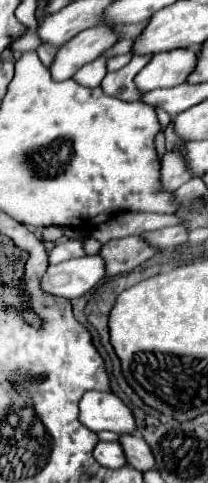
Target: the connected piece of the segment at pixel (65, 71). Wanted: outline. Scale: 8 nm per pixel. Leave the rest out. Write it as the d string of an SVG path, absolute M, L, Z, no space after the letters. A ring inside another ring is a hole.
M95 26L95 28L79 32L75 38L71 38L67 44L63 44L61 50L57 52L57 58L51 68L53 80L73 78L73 74L81 66L99 58L117 40L119 40L119 30L109 28L109 26Z

